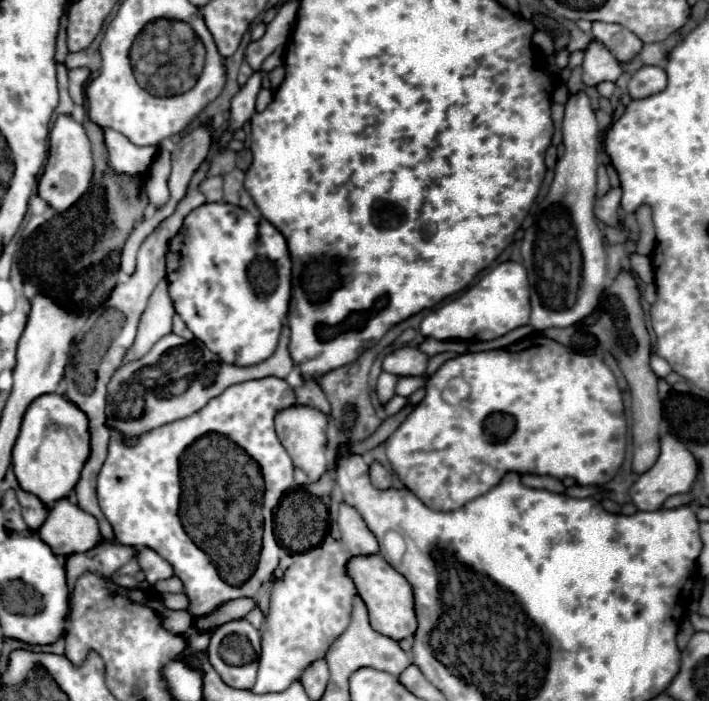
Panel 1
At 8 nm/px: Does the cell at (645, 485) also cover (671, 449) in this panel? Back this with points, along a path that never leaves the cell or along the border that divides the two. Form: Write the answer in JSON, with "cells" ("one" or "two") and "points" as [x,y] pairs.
{"cells":"one","points":[[663,472]]}

